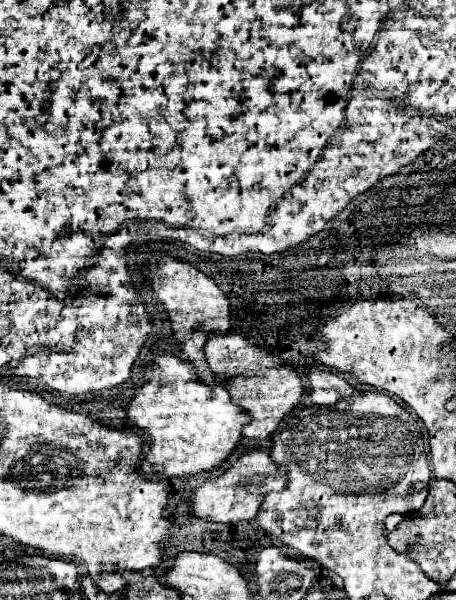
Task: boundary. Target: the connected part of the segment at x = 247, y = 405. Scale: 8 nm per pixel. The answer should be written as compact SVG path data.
M209 335L205 343L205 359L213 375L221 375L223 385L231 387L233 403L249 411L251 421L243 427L243 439L269 437L277 429L279 421L301 401L301 395L305 393L299 375L289 365L283 365L279 357L255 347L241 335Z

